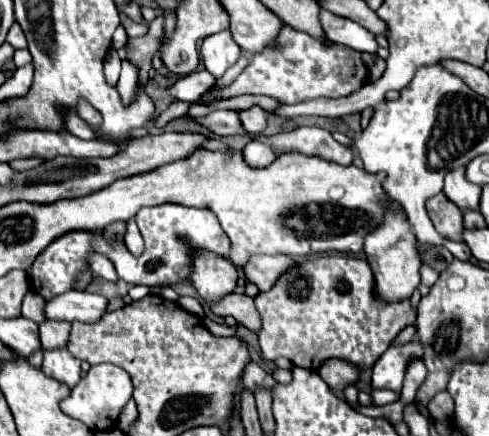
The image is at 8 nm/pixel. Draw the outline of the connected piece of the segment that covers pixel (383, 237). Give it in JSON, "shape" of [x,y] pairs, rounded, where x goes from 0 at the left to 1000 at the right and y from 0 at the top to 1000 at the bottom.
{"shape":[[[789,482],[785,509],[765,528],[757,528],[753,541],[744,546],[744,583],[761,610],[761,624],[769,638],[769,670],[781,688],[793,688],[793,693],[826,688],[826,683],[838,683],[843,670],[855,661],[859,651],[855,615],[863,601],[855,583],[851,541],[843,537],[843,518],[834,518],[834,505],[826,500],[822,486]]]}

